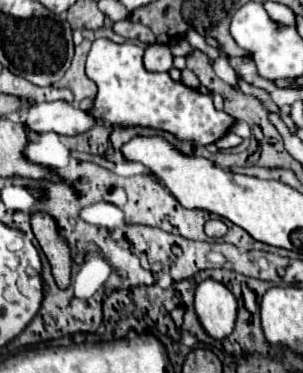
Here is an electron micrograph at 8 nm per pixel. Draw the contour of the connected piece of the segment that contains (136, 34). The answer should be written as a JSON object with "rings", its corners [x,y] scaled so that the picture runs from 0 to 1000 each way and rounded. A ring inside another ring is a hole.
{"rings":[[[413,56],[413,62],[380,62],[380,83],[419,105],[452,105],[465,115],[485,115],[485,121],[505,121],[512,115],[512,94],[492,72],[465,67],[465,62],[432,62],[432,56]]]}

